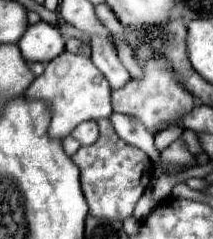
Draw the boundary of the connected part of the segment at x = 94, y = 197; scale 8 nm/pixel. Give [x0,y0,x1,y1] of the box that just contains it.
[72,119,154,221]

